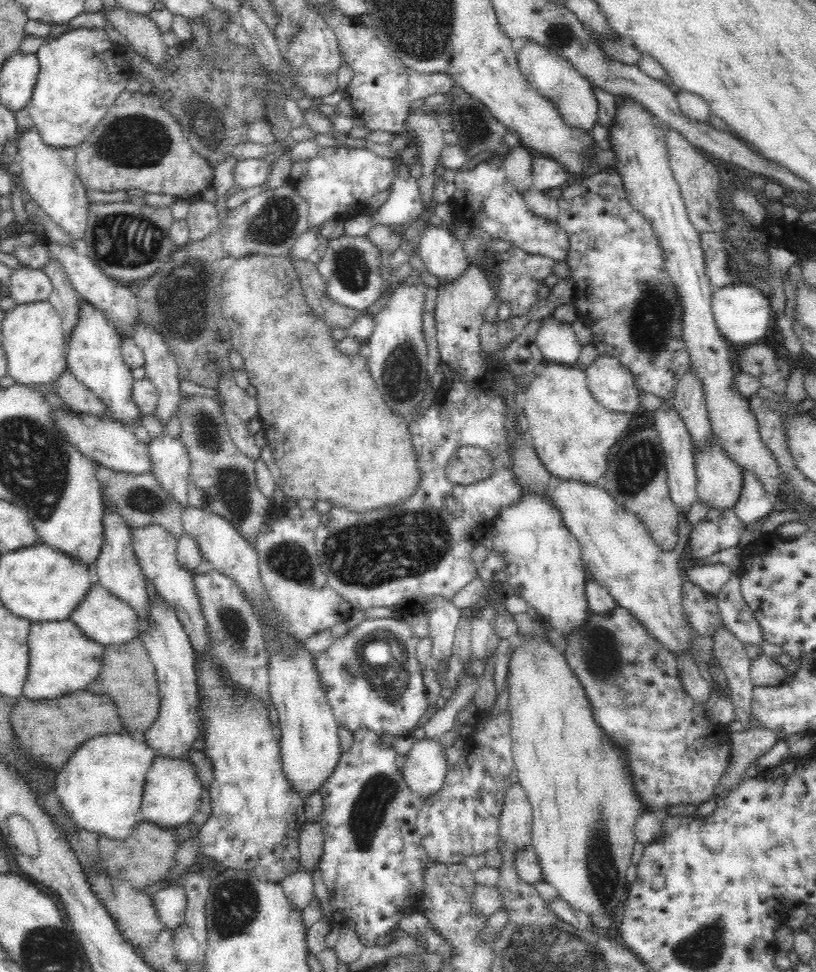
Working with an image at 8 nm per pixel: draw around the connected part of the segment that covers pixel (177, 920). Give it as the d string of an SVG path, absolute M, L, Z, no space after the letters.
M182 885L166 886L158 890L151 898L159 920L168 929L173 932L182 926L186 917L186 908L188 908L188 898Z

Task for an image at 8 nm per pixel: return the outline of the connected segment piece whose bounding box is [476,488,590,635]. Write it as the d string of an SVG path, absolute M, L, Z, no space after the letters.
M523 488L520 491L522 494L518 502L506 504L498 510L487 539L490 542L489 552L483 562L477 563L476 574L484 582L492 582L495 579L508 582L516 590L516 594L527 602L531 611L542 615L550 626L562 635L568 634L576 630L576 626L583 626L586 622L584 618L588 618L590 614L584 593L584 582L589 575L580 558L580 543L564 525L560 511L550 498Z

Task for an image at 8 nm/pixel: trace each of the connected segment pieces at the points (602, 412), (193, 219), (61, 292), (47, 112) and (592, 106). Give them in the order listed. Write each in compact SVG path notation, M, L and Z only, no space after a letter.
M545 363L543 371L522 397L531 443L545 470L558 480L602 484L608 458L616 441L626 430L633 414L620 414L603 408L590 393L585 372L577 366Z
M203 199L195 203L189 203L189 210L184 218L188 225L188 243L202 240L212 230L220 228L215 205Z
M55 258L48 260L42 271L48 275L50 283L52 283L52 290L47 298L50 301L50 305L54 307L56 313L61 316L62 326L66 342L70 338L70 332L74 330L76 326L76 318L78 318L78 304L80 298L74 287L71 285L68 274L64 270L62 264L57 262Z
M69 28L60 35L46 38L35 53L40 70L26 107L44 144L77 148L124 92L131 71L120 45L114 44L103 29Z
M527 41L526 46L517 52L516 58L529 85L554 104L564 122L590 132L594 122L598 120L598 103L589 79L581 76L564 57L557 56L548 47L536 42Z

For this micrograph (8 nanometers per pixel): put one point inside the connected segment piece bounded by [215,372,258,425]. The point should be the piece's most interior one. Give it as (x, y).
(245, 407)

